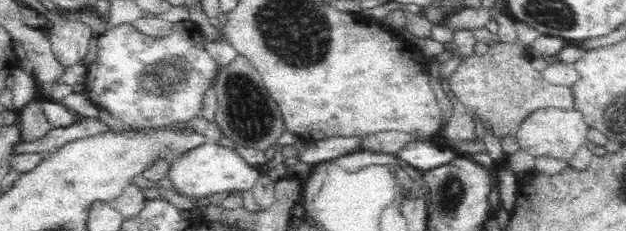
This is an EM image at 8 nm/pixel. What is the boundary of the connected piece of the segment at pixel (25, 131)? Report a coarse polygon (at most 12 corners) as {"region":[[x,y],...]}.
{"region":[[39,91],[16,109],[20,137],[34,140],[53,129]]}

